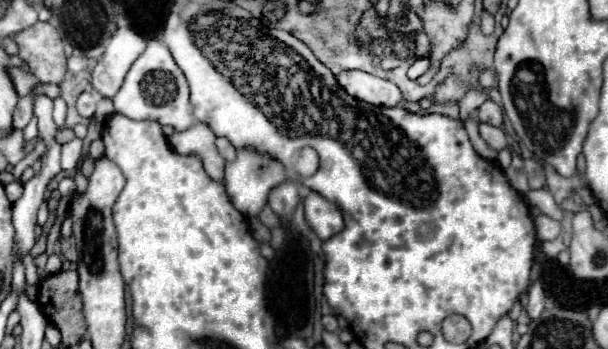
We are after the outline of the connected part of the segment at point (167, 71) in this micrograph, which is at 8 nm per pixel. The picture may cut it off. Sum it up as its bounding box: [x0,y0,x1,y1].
[114,40,196,130]

